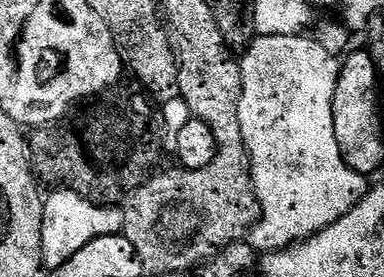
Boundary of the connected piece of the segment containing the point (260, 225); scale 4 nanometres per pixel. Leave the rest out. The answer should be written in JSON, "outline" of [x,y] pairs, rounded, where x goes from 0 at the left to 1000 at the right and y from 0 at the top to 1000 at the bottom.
{"outline":[[[789,119],[680,126],[656,141],[630,188],[622,235],[622,260],[633,267],[622,383],[628,480],[654,570],[654,646],[664,657],[680,765],[648,838],[648,874],[667,913],[737,906],[766,877],[786,877],[898,783],[909,755],[956,708],[958,635],[909,610],[888,567],[867,466],[867,336],[878,321],[885,238],[875,202],[852,191],[818,137]]]}

